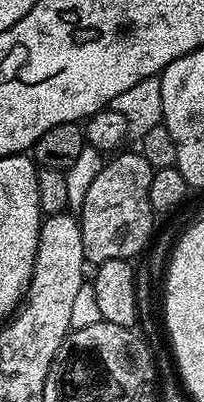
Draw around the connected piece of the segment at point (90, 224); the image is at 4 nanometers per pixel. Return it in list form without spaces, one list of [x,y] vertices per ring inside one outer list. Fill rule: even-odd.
[[[129,150],[114,154],[110,163],[102,165],[101,172],[90,181],[81,199],[79,218],[83,233],[83,253],[93,265],[116,259],[136,260],[136,255],[145,246],[150,246],[155,235],[155,212],[149,200],[151,177],[155,169],[136,150]]]

